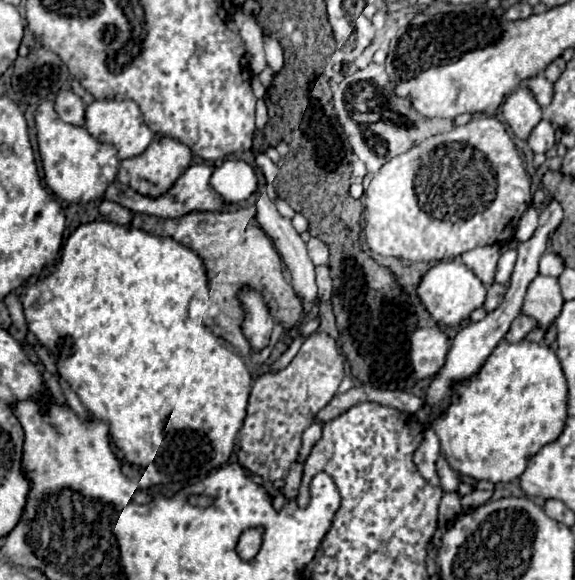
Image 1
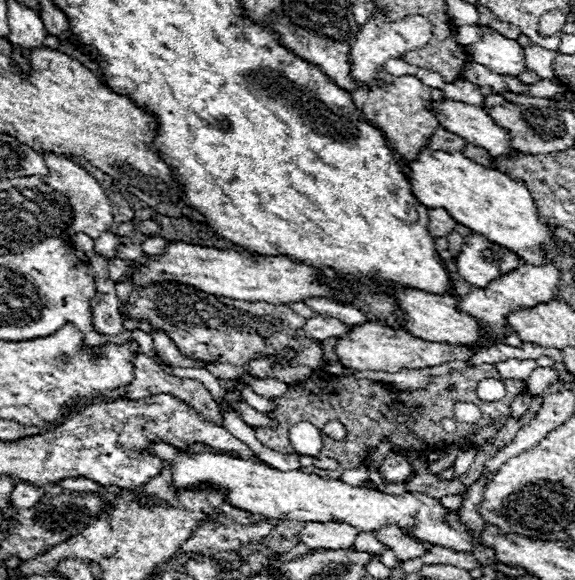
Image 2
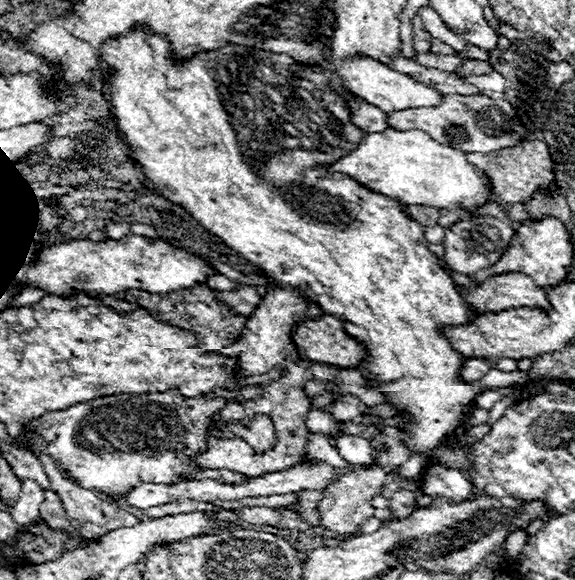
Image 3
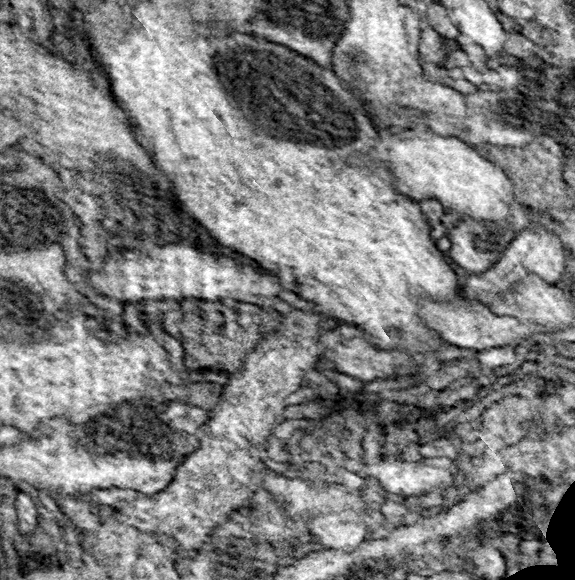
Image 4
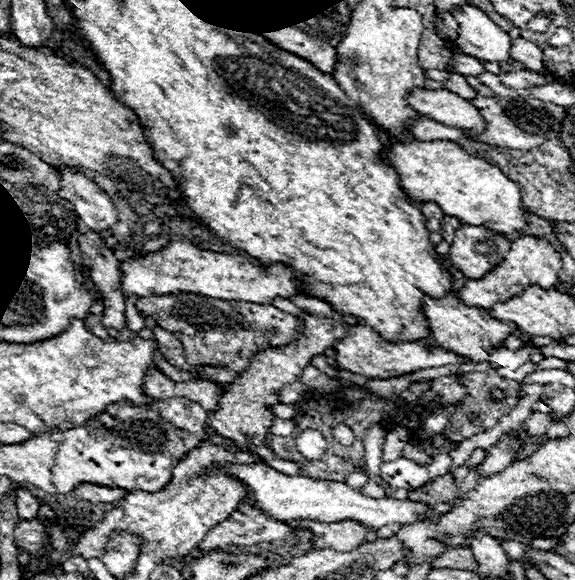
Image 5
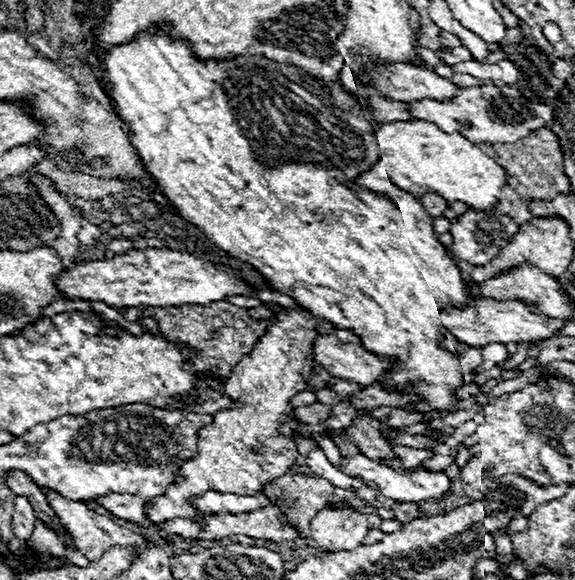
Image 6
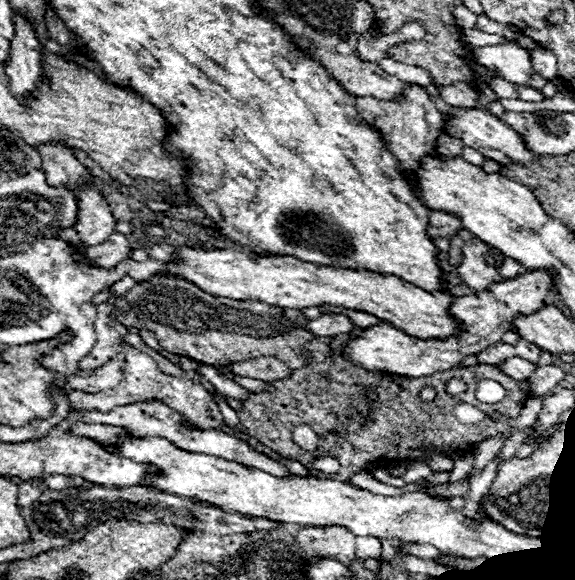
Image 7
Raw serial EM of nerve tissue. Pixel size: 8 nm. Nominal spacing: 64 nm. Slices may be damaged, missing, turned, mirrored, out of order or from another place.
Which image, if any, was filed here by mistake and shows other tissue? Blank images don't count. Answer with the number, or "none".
1

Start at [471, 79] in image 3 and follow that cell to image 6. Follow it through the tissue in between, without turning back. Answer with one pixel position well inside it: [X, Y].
[506, 71]

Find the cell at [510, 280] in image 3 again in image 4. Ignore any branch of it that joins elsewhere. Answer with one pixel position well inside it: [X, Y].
[534, 302]

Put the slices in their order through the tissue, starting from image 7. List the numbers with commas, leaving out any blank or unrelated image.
7, 2, 5, 4, 6, 3

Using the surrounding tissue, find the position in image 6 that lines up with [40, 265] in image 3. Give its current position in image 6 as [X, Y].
[52, 279]

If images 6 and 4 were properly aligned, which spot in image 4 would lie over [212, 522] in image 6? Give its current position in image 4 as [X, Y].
[215, 517]

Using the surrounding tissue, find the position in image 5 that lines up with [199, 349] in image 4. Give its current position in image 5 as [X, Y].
[200, 346]

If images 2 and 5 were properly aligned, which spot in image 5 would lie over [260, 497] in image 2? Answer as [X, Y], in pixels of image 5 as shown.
[267, 502]

